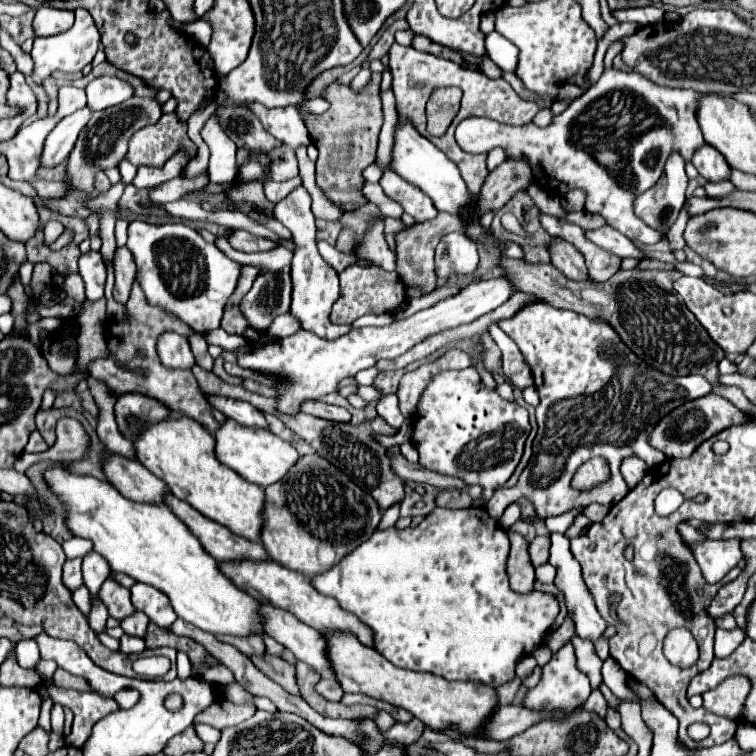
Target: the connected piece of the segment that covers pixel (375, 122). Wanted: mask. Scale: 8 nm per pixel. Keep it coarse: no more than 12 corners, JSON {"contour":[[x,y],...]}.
{"contour":[[381,74],[359,94],[331,84],[305,120],[317,184],[355,210],[383,124]]}

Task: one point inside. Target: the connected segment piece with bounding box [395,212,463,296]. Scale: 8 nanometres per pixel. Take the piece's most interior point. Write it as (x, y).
(416, 244)

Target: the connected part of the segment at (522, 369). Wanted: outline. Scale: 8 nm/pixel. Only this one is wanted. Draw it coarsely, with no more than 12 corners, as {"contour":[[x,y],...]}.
{"contour":[[491,326],[491,338],[501,350],[503,374],[525,390],[533,384],[531,370],[517,344]]}

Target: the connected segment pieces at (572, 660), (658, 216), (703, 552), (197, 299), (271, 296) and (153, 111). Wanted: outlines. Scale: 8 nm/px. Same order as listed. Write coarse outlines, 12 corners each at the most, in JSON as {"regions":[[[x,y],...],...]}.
{"regions":[[[571,642],[527,692],[533,710],[575,710],[591,694]],[[673,154],[661,180],[641,194],[635,214],[667,240],[689,178]],[[739,538],[691,546],[707,584],[719,582],[745,556]],[[133,220],[149,304],[219,328],[243,264],[181,222]],[[265,270],[241,300],[249,328],[267,330],[289,310],[291,278]],[[155,98],[93,112],[67,158],[65,182],[91,196],[131,134],[161,118]]]}

